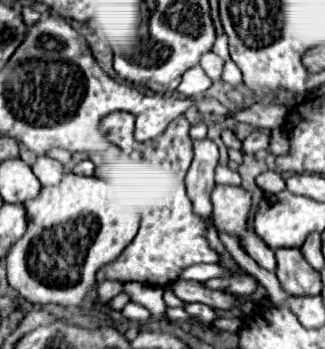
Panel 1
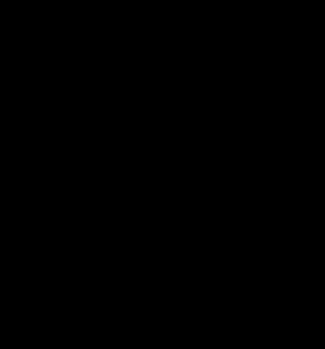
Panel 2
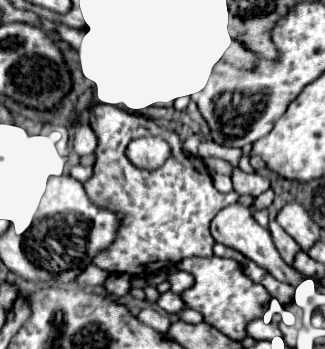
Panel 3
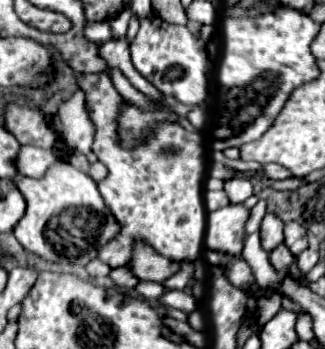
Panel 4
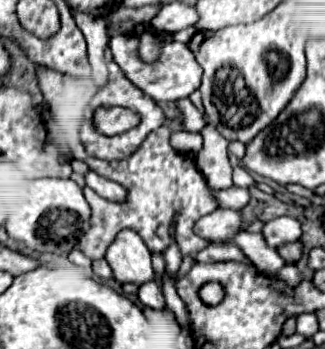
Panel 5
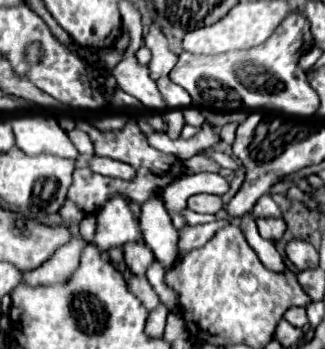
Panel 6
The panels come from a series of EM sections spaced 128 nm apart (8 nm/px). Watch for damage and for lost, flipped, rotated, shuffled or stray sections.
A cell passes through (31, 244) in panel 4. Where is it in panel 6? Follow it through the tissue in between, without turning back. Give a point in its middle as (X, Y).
(40, 182)

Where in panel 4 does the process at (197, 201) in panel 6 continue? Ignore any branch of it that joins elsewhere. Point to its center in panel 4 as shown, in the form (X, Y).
(226, 227)

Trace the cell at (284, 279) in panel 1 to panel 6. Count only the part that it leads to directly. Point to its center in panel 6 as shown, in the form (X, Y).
(266, 207)

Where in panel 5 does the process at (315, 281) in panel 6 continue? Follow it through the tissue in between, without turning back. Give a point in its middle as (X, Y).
(324, 279)

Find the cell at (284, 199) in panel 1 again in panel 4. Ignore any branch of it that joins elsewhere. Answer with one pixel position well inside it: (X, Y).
(296, 238)

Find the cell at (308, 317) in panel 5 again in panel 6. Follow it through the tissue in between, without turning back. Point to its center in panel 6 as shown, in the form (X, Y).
(297, 317)

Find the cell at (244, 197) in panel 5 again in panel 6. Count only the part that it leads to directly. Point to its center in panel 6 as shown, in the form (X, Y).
(206, 183)

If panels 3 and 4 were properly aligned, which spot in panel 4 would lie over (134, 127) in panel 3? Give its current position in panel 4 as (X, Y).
(155, 120)

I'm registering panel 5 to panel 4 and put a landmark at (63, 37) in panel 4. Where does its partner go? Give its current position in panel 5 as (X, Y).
(54, 36)

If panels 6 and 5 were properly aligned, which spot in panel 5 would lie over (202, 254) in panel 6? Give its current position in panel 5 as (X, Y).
(200, 281)

